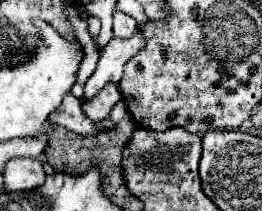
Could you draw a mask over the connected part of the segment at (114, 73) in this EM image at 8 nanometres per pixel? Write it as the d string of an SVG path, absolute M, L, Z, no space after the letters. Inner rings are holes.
M138 33L130 39L112 39L102 49L96 71L84 83L84 99L94 97L106 83L120 81L126 59L130 59L130 55L134 55L138 49L142 49L142 35Z

